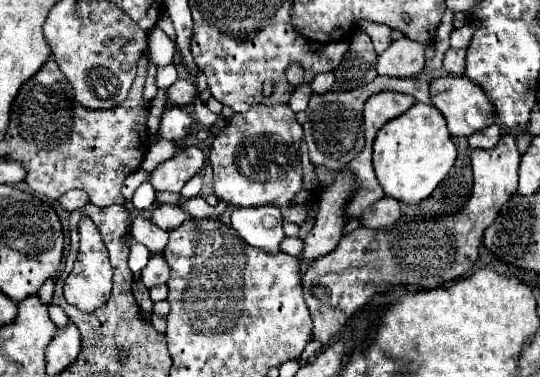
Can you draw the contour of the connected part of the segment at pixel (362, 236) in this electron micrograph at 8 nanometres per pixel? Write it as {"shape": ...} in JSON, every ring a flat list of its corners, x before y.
{"shape":[[502,135,494,149,472,151,474,189,470,201,452,215,442,215,432,221,416,219,390,229,358,227,344,235,336,253,320,257,312,263,304,277,304,301,314,321,314,339,328,343,348,321,378,293,378,283,410,285,416,289,438,289,464,273,476,263,482,233,494,223,500,207,516,193,520,153,512,135]]}

